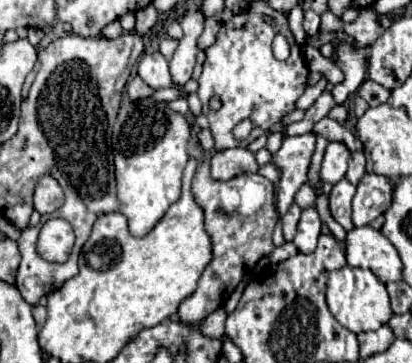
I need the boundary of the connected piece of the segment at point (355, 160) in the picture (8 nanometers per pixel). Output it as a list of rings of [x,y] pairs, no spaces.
[[[355,151],[355,153],[351,153],[349,169],[347,169],[345,177],[349,179],[351,185],[357,185],[363,175],[365,175],[365,155],[361,151]]]

